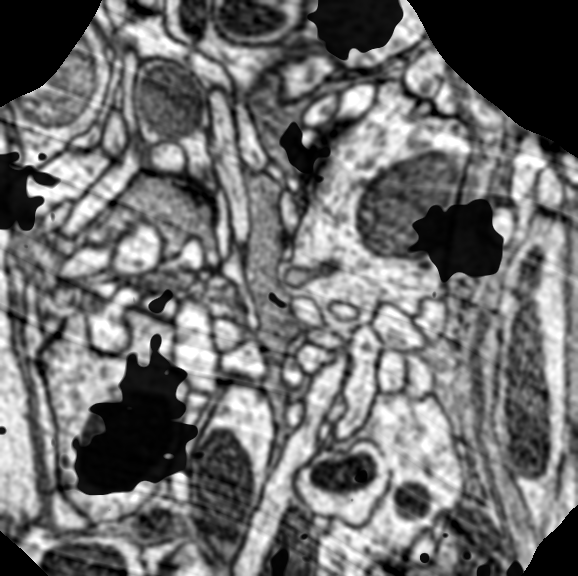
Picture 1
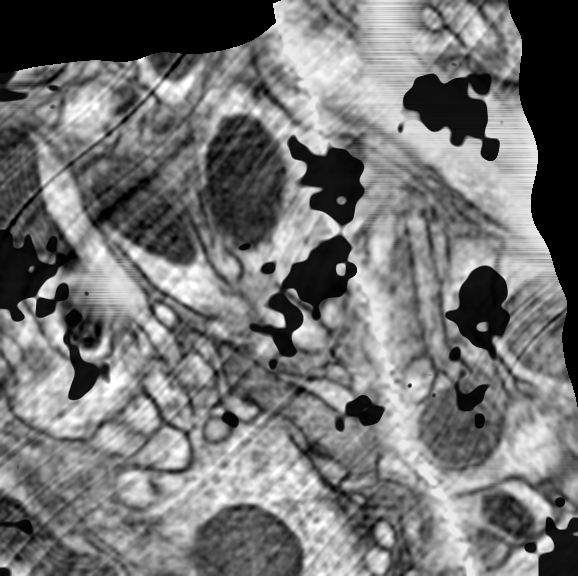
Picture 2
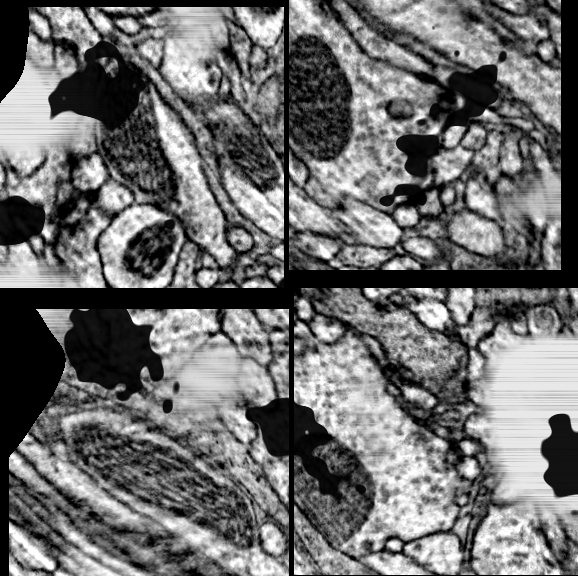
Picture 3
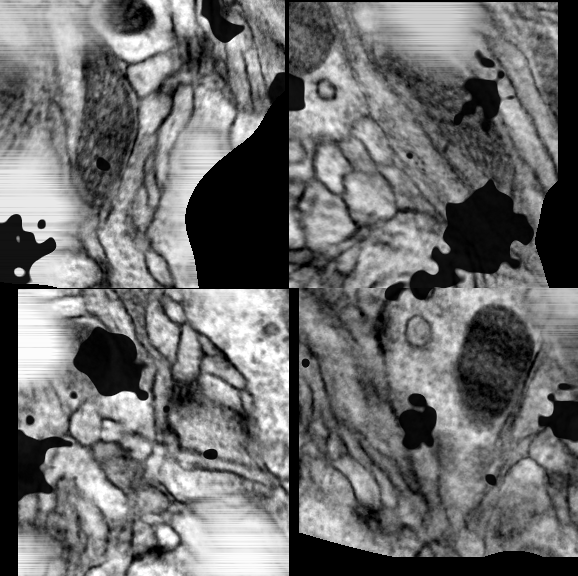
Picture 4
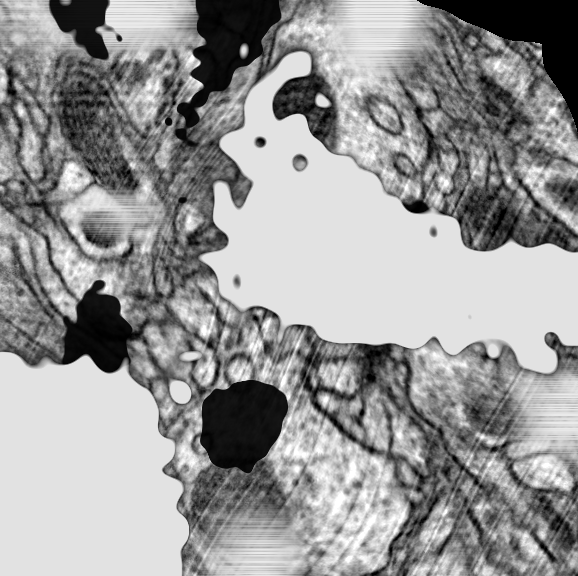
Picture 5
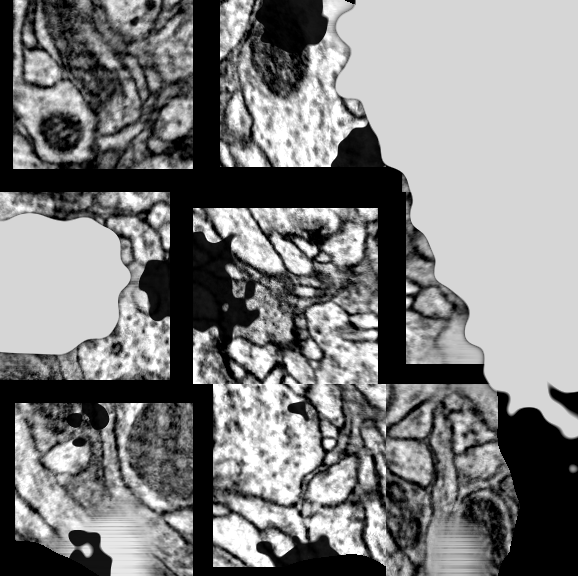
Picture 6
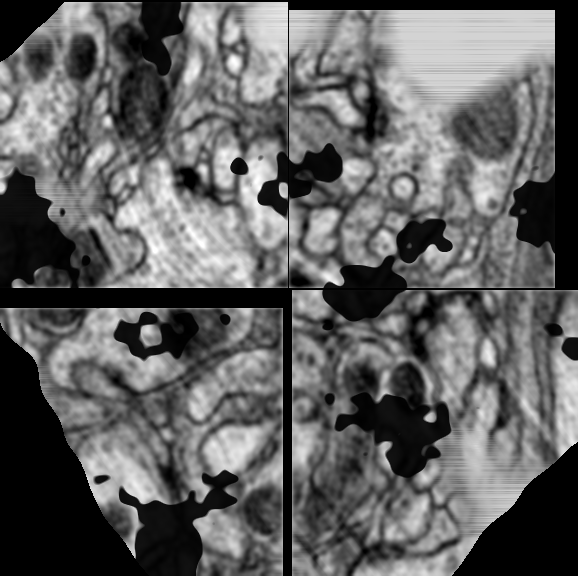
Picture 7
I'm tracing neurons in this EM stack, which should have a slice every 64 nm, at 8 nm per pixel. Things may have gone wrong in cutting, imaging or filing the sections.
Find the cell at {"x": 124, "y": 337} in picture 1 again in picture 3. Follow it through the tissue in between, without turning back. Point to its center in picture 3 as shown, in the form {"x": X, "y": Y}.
{"x": 449, "y": 163}

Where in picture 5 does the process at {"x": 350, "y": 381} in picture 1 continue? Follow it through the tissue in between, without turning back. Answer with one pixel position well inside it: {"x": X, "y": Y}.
{"x": 192, "y": 312}

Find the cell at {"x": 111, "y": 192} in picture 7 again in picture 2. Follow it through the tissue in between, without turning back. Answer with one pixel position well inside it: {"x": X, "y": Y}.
{"x": 378, "y": 191}

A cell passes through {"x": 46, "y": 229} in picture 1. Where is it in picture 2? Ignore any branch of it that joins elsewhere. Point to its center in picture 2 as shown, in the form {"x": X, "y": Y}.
{"x": 440, "y": 248}

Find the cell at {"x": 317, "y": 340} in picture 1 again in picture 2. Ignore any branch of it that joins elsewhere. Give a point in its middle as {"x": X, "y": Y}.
{"x": 202, "y": 398}

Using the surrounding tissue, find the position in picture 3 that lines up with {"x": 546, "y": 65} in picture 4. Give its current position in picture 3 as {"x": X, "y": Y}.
{"x": 76, "y": 556}

